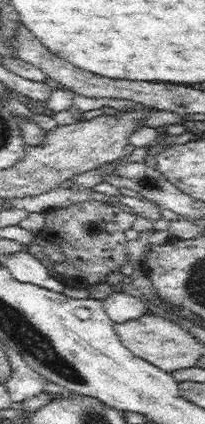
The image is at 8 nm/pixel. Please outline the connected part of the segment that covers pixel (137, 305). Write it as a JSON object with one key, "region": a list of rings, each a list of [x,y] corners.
{"region":[[[116,291],[103,300],[107,315],[115,324],[120,324],[132,319],[137,319],[140,315],[152,312],[147,301],[131,296],[127,292]]]}

